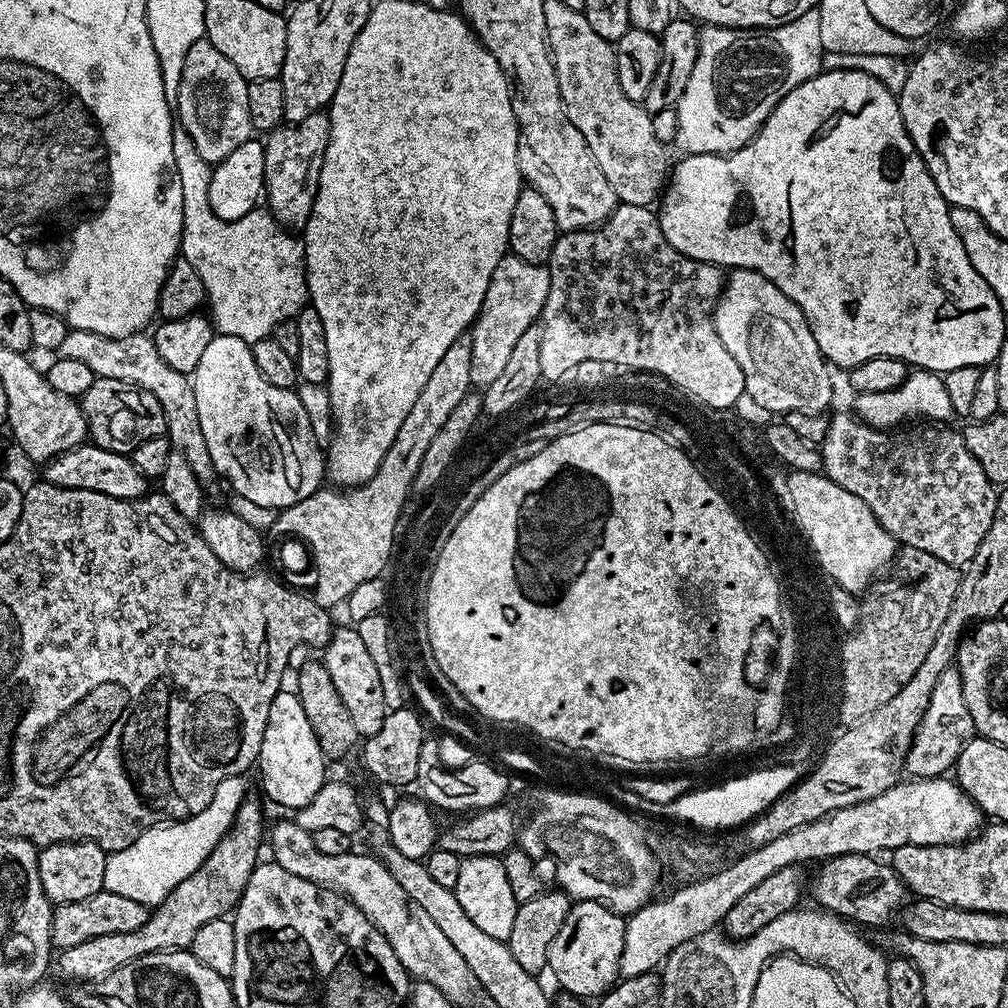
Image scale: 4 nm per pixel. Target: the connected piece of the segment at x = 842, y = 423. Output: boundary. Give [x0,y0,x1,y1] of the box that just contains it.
[819,411,997,566]

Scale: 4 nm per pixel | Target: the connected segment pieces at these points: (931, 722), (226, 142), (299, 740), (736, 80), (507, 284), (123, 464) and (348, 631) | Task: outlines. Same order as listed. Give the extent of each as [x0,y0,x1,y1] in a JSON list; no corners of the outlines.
[[903,667,977,778],[174,38,254,166],[258,691,326,808],[674,9,909,156],[470,254,551,389],[43,442,150,500],[322,627,389,738]]

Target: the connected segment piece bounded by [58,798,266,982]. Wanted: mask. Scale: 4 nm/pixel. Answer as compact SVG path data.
M245 798L238 806L236 818L228 832L210 850L206 862L190 874L161 904L149 911L146 922L138 926L138 930L130 930L126 934L102 934L102 938L90 938L90 942L78 942L78 946L63 949L58 956L60 972L72 982L95 982L114 974L118 966L126 966L126 962L134 962L134 958L142 958L155 952L175 952L191 949L194 934L198 934L206 922L227 917L240 903L240 895L246 890L246 882L255 870L260 856L260 843L266 840L266 824L260 813L260 804L253 798Z

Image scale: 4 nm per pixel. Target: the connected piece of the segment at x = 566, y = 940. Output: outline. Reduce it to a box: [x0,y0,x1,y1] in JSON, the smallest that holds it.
[548,900,625,998]

